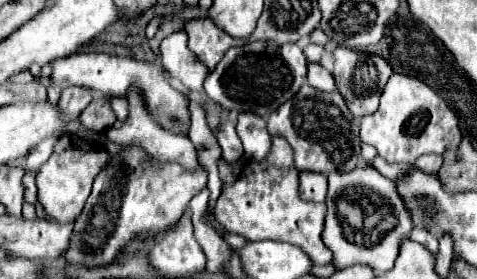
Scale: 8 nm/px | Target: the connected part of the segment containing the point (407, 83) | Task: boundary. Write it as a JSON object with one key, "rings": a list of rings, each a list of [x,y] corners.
{"rings":[[[393,72],[383,88],[379,110],[365,116],[361,122],[361,140],[375,146],[379,156],[391,164],[415,164],[415,160],[423,154],[457,150],[461,144],[461,130],[457,114],[429,84],[415,76]]]}

